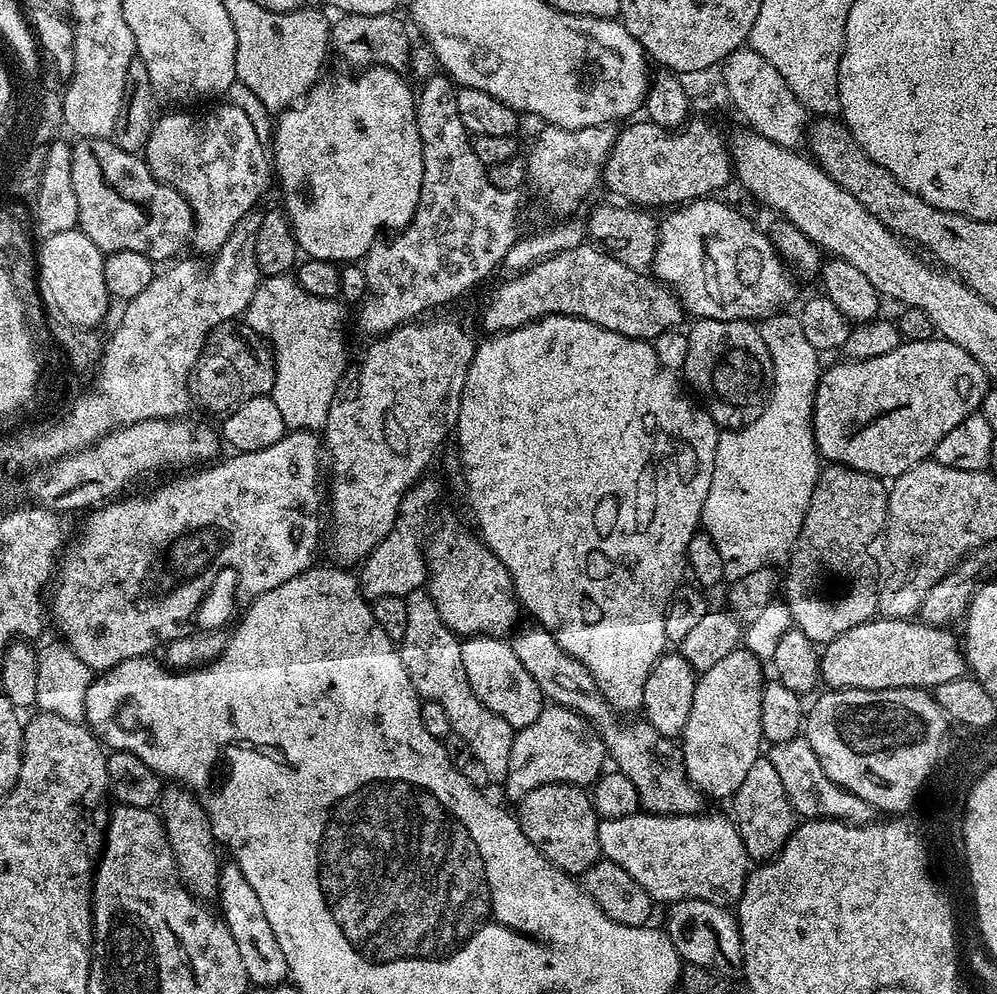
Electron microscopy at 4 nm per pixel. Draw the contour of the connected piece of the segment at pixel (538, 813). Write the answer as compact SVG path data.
M544 784L519 801L518 819L526 838L556 868L573 878L583 877L584 871L601 859L598 842L600 820L592 806L592 797L575 784Z

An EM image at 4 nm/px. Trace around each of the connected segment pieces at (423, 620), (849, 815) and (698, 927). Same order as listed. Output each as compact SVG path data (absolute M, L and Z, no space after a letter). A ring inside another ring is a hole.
M427 590L411 592L404 597L406 602L406 634L398 641L402 666L406 666L406 674L410 674L410 682L414 682L414 690L420 695L421 701L429 700L438 702L450 718L452 735L466 741L470 746L470 754L474 760L482 763L489 781L500 782L510 770L510 746L514 746L516 732L506 722L506 718L498 718L482 702L478 702L478 694L470 686L470 678L466 678L466 670L462 667L462 640L455 632L452 632L446 622L442 622L442 614L438 614L438 606L434 606L432 595Z
M803 735L796 736L790 742L771 745L766 758L774 762L774 771L778 773L782 790L786 790L786 798L791 802L797 817L804 820L847 820L849 824L867 824L877 819L878 810L873 804L862 802L862 798L842 790L828 777L826 770L822 770L822 762L818 762L814 750L810 750L810 742Z
M678 900L668 912L666 931L681 961L694 968L704 968L716 976L736 978L742 972L740 926L727 907L701 900Z

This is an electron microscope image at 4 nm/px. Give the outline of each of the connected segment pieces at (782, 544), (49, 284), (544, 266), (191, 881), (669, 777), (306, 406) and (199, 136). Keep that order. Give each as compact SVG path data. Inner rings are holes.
M781 310L775 316L768 316L766 319L759 321L760 337L762 342L766 342L766 350L770 350L770 362L772 363L772 392L768 395L768 405L762 410L762 414L758 414L758 418L754 418L754 422L750 422L746 427L721 431L718 438L718 450L714 454L714 474L710 478L710 494L706 494L706 502L702 506L700 523L703 531L710 534L714 546L718 546L718 554L722 554L724 575L729 581L742 578L746 574L754 574L754 570L759 568L776 566L779 560L780 563L787 561L792 547L796 544L798 534L802 530L802 522L808 513L810 498L814 494L814 486L820 477L822 457L816 451L816 439L812 433L812 403L816 397L816 387L820 381L820 373L822 371L820 360L822 360L822 356L814 346L810 346L810 342L806 339L806 334L802 331L802 322L799 315L792 313L791 316L790 313L791 311Z
M79 227L62 230L62 234L43 237L38 248L40 297L48 312L57 312L74 326L99 329L108 312L110 297L102 274L105 253L100 251Z
M588 242L578 245L574 250L562 250L525 272L517 272L507 278L509 280L502 281L493 290L492 297L484 308L485 333L513 332L515 328L521 328L547 316L573 316L602 326L606 330L614 330L626 338L651 342L666 330L680 328L680 319L685 319L686 316L680 306L680 299L672 293L671 288L657 282L641 269L626 266L626 262L622 262L619 256Z
M172 782L160 793L158 812L163 819L172 852L176 856L176 870L180 873L184 887L197 900L215 901L220 894L222 859L220 860L219 854L216 853L218 841L210 826L210 818L202 806L202 802L193 792L189 792L188 789Z
M521 627L511 637L510 643L514 654L518 654L518 662L522 662L526 670L530 670L530 678L538 682L538 686L551 703L560 704L563 708L575 708L579 716L584 716L592 722L604 740L611 763L612 760L616 763L613 764L615 771L626 774L626 778L634 782L641 809L654 816L697 815L706 800L702 793L688 782L681 745L673 737L658 734L658 730L654 730L654 726L650 726L643 718L637 719L637 724L623 724L620 721L623 719L604 701L604 695L596 688L594 678L586 670L586 666L566 654L566 650L558 646L558 642L546 629L531 627Z
M288 274L261 279L254 290L254 298L250 298L246 322L268 341L275 357L276 377L270 395L274 406L278 406L278 411L282 413L285 429L319 433L326 426L330 402L338 395L339 388L336 387L348 364L348 344L340 333L340 308L342 304L339 299L314 298L314 294L306 294L299 282Z
M216 102L208 108L205 112L192 112L196 110L168 110L164 117L157 119L152 126L152 133L144 147L142 158L148 163L148 168L154 174L156 180L161 180L163 184L169 184L174 190L178 190L178 194L182 196L190 206L192 211L192 239L190 241L191 247L197 248L200 252L208 252L207 254L214 254L226 242L226 238L230 238L230 234L234 230L234 226L238 226L238 222L242 222L242 218L246 218L246 214L253 211L257 207L256 203L264 196L264 191L268 188L268 179L271 181L274 176L274 168L270 163L270 152L264 144L260 141L260 132L256 129L254 121L248 117L248 112L244 108L239 108L236 104L220 104L224 102Z

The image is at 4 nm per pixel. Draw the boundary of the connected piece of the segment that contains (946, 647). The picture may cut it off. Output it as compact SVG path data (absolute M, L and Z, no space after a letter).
M873 618L862 622L858 626L854 626L854 630L846 630L846 634L838 634L838 638L834 638L829 644L823 645L820 652L820 678L821 681L829 689L834 688L857 688L858 690L886 690L887 688L922 688L925 690L935 690L938 686L949 684L955 680L960 680L963 677L963 672L966 672L966 657L962 647L962 640L959 635L952 633L951 627L935 628L932 624L917 622L912 618L902 620L894 620L891 618Z

